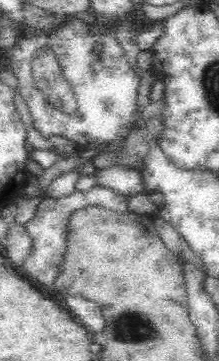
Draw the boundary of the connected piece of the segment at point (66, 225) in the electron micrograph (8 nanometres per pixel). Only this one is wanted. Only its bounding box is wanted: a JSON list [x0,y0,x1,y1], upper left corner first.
[21,183,131,291]

